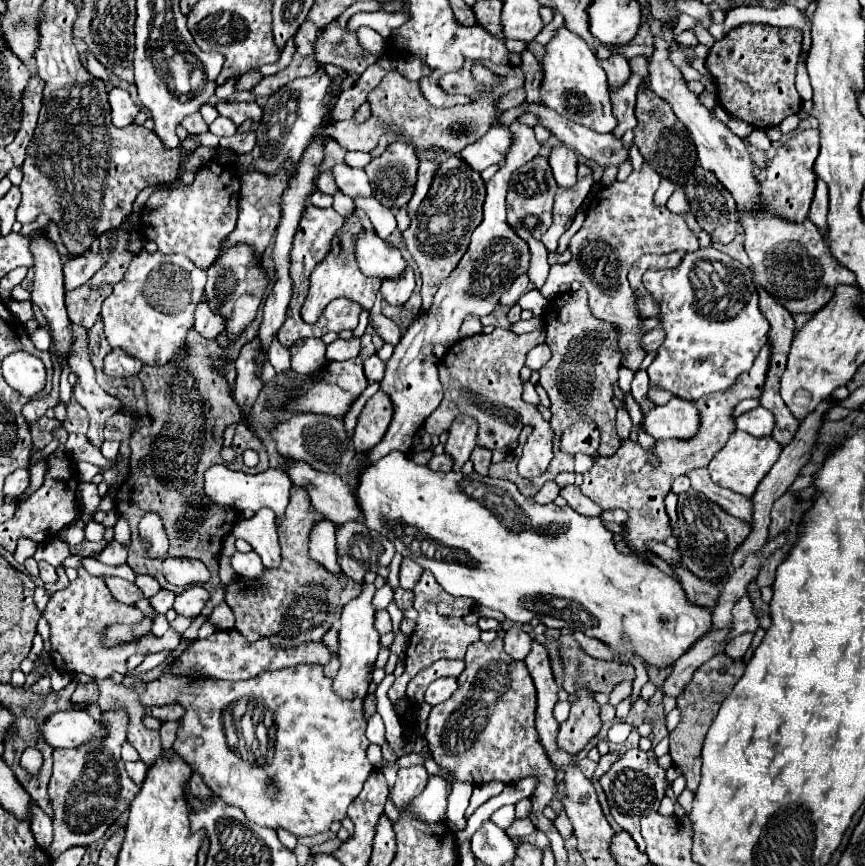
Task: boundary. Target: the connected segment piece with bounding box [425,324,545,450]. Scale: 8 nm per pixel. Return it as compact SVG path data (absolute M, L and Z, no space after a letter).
M541 324L535 332L521 336L511 330L495 328L491 334L475 334L449 346L447 354L437 364L445 398L429 420L425 420L425 430L431 436L441 436L443 432L449 432L457 416L473 416L479 424L477 446L495 450L515 442L521 430L537 424L539 418L539 410L521 400L523 386L519 382L519 370L525 364L525 354L543 342L545 324Z

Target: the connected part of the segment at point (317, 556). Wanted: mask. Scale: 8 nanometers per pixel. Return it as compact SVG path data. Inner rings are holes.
M323 520L313 526L311 540L309 540L309 552L311 552L313 560L317 560L321 566L325 566L333 576L341 574L341 566L337 564L337 554L335 554L333 522Z

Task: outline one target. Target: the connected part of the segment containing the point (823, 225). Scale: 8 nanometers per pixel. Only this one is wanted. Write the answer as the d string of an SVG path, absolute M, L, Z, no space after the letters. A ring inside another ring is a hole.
M819 178L817 180L817 190L815 190L815 198L809 210L809 220L813 224L817 224L817 228L825 234L827 232L827 206L829 206L829 198L827 198L827 184Z

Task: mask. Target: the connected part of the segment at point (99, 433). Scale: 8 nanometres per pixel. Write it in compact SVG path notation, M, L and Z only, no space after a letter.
M73 324L73 356L69 356L69 366L77 374L73 396L89 412L91 418L87 438L95 448L101 448L105 420L113 416L121 404L97 386L95 370L87 354L87 330L77 328L75 324Z

